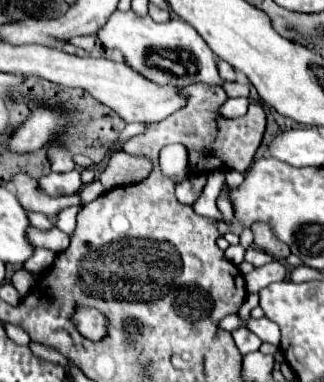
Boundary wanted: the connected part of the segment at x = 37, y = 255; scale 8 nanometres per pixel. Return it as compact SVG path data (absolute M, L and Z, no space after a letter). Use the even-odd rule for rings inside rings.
M44 248L35 249L34 254L23 264L23 269L33 273L43 273L52 265L55 253Z

